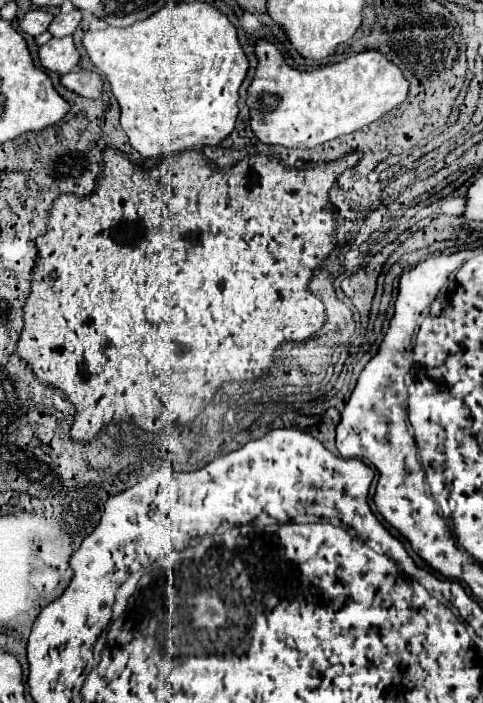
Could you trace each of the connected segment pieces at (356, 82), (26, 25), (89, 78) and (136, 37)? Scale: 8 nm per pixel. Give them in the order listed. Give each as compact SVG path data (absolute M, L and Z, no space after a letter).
M260 40L256 44L256 56L258 56L258 68L254 82L248 88L246 104L250 106L252 132L264 144L280 144L284 148L314 148L332 138L356 132L376 122L388 110L402 104L408 96L408 82L402 78L398 66L386 62L386 58L382 58L382 54L378 54L376 50L354 54L338 64L324 66L312 72L300 72L290 68L282 58L280 48L266 40Z
M30 10L24 14L24 18L20 20L20 30L30 34L30 36L38 36L42 32L46 32L48 24L52 22L52 14L46 10Z
M74 70L68 72L60 78L60 84L72 92L76 92L78 96L84 98L100 98L102 96L102 78L96 72L90 70Z
M206 2L166 6L146 20L126 28L104 28L86 32L82 46L90 62L110 84L110 92L120 106L120 126L128 136L130 146L142 158L156 158L172 152L192 150L200 146L216 146L236 126L238 118L238 88L248 72L248 58L236 38L236 28L230 20Z

